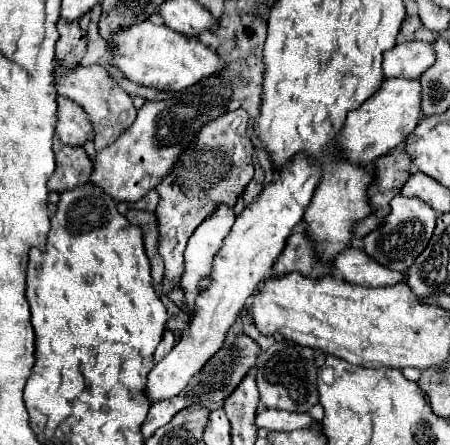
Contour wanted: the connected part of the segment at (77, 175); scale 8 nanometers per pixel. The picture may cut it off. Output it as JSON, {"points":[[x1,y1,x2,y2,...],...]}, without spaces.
{"points":[[53,138,53,152,55,152,57,170,47,182,49,192,61,194,65,190,73,190,75,186,87,182,93,170,93,162,89,156,85,156,85,150,81,146,79,148,65,146,57,138]]}

